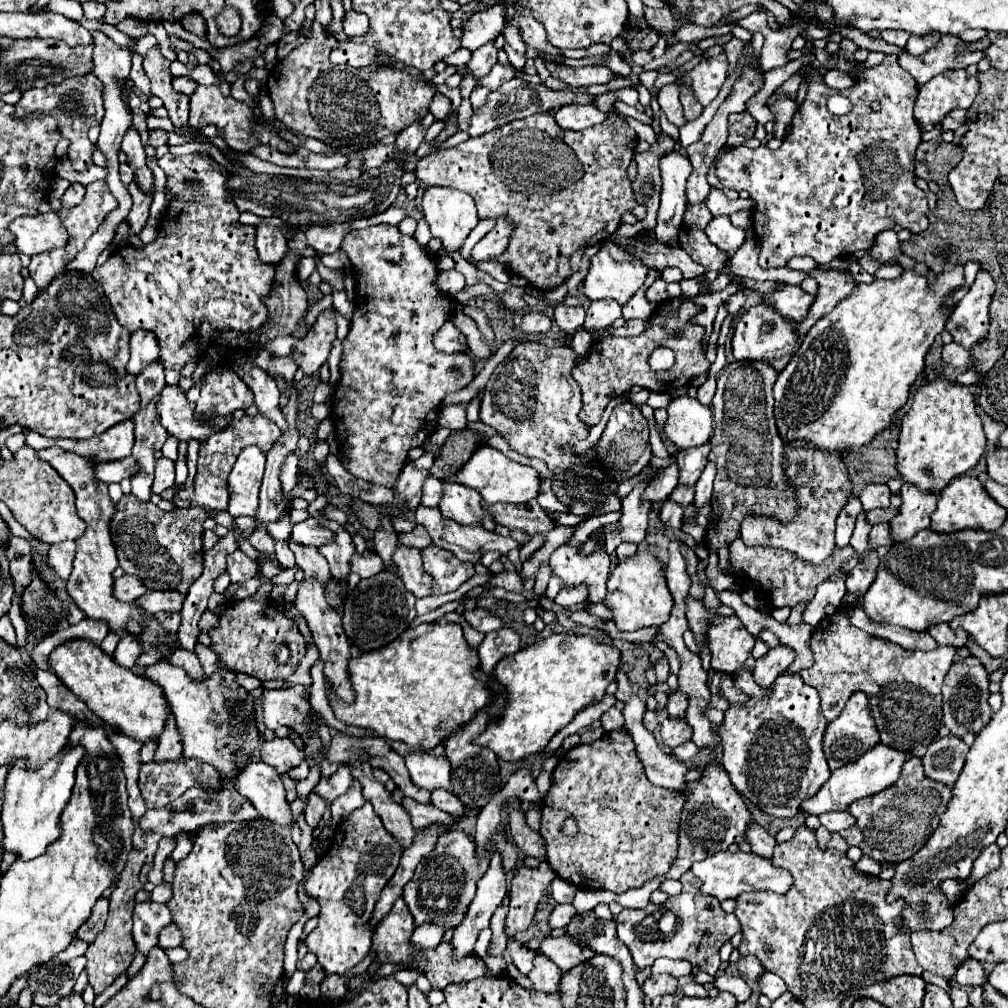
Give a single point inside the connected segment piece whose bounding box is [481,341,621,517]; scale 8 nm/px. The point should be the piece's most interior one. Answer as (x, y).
(533, 401)

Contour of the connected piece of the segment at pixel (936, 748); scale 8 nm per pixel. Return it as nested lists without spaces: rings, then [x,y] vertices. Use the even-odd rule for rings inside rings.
[[[947,735],[933,741],[927,747],[927,753],[923,755],[923,765],[929,779],[953,785],[963,769],[967,753],[969,745],[955,735]]]

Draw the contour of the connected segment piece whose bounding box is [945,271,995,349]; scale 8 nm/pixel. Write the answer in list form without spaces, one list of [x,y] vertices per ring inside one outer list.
[[[979,271],[969,293],[959,301],[959,305],[949,315],[945,329],[953,335],[955,343],[965,349],[975,349],[981,345],[989,331],[989,303],[995,293],[995,283],[989,273]]]

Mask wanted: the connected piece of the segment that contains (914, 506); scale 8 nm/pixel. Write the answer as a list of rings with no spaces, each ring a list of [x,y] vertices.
[[[903,483],[901,487],[903,505],[899,513],[891,519],[891,529],[895,533],[895,543],[911,539],[917,531],[927,529],[933,511],[937,509],[939,495],[933,491],[921,491],[913,483]]]

